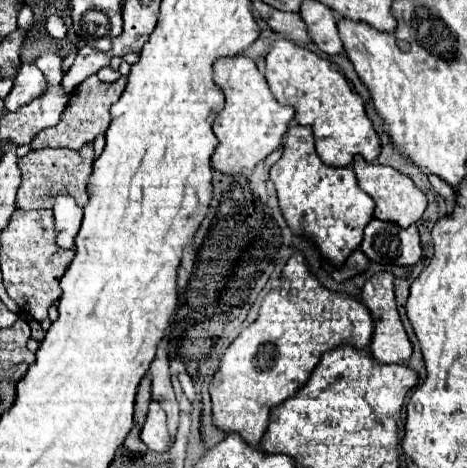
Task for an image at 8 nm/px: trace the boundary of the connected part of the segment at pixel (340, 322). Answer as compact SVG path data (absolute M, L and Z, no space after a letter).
M297 251L287 261L287 265L281 271L281 279L283 281L279 281L279 287L265 295L259 309L259 317L247 329L243 329L241 335L227 347L221 359L221 367L217 369L209 385L209 393L213 401L213 423L219 429L239 433L253 447L261 443L261 437L267 431L271 407L277 407L285 399L293 397L309 381L309 375L313 373L313 369L317 367L325 351L331 351L341 343L365 349L369 347L373 329L375 329L369 309L359 299L347 293L325 289L315 279L315 275L309 273L301 251Z

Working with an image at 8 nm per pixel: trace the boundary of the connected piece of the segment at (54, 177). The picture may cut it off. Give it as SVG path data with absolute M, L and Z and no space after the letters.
M83 145L79 151L71 149L39 149L29 151L19 159L19 169L23 173L21 185L17 189L19 209L51 209L59 193L71 193L81 207L87 205L87 183L93 169L93 145Z

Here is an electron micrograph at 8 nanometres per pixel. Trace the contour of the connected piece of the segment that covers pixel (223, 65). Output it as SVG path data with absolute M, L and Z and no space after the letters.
M245 55L221 57L215 61L213 71L215 83L225 93L225 107L213 121L213 133L219 145L215 147L211 163L221 173L233 175L243 169L253 169L269 153L281 147L295 111L291 105L281 105L273 97L263 73L257 69L257 63Z

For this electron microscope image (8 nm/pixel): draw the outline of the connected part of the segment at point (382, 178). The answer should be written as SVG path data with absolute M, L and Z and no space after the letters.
M355 157L353 169L357 173L359 187L367 195L371 195L373 201L375 201L375 217L379 217L383 221L393 221L399 227L415 225L423 217L425 207L427 207L427 199L425 199L425 195L415 187L415 183L407 175L403 175L403 173L399 173L393 167L387 167L387 165L367 163L363 157Z

